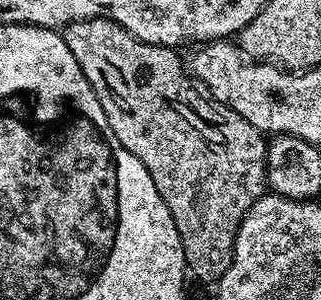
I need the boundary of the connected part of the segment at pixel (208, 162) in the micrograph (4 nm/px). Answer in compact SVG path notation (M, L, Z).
M106 16L84 18L81 22L69 22L62 31L62 35L67 41L69 52L73 52L77 64L83 69L83 75L94 85L96 94L100 96L106 95L106 90L111 93L111 98L109 96L103 98L103 106L107 109L107 119L111 122L111 127L117 136L117 140L121 140L123 147L129 152L133 152L133 156L137 156L137 160L141 160L141 164L145 164L145 168L149 172L149 176L153 180L161 200L169 208L169 212L173 216L173 224L181 236L183 255L187 261L187 270L190 273L195 273L203 282L214 283L227 271L229 264L233 260L235 255L235 237L239 231L239 226L243 222L243 218L247 215L247 210L255 201L263 197L265 187L268 185L267 144L265 143L264 135L257 128L253 128L253 124L246 122L237 112L233 112L233 108L229 108L224 102L214 98L211 94L211 89L204 82L200 82L198 78L188 73L185 69L184 59L182 62L179 59L178 52L175 51L177 49L172 48L170 45L143 43L141 39L134 38L126 28L112 22Z

